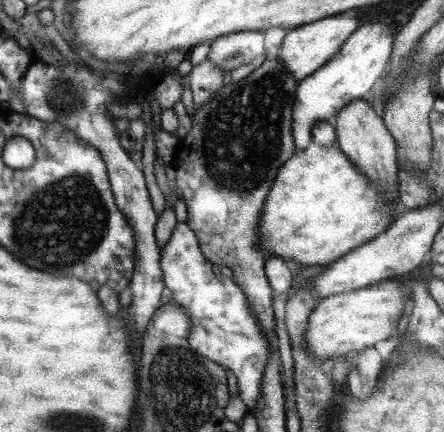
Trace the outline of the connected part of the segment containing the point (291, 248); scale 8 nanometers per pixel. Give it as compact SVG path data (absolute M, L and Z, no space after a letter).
M312 142L306 149L297 150L294 156L284 162L285 164L278 170L274 185L270 188L270 192L266 195L266 201L264 201L264 208L262 209L262 217L260 217L260 223L258 223L258 239L259 248L266 257L278 256L282 258L284 262L289 265L299 266L326 266L331 262L338 260L341 256L350 253L352 250L358 249L362 244L372 241L380 233L384 232L392 224L392 211L394 209L400 209L399 204L396 204L394 200L390 200L388 196L384 196L382 192L378 192L378 188L374 188L374 185L370 183L355 167L348 156L344 152L340 151L337 146L324 147L316 145Z

